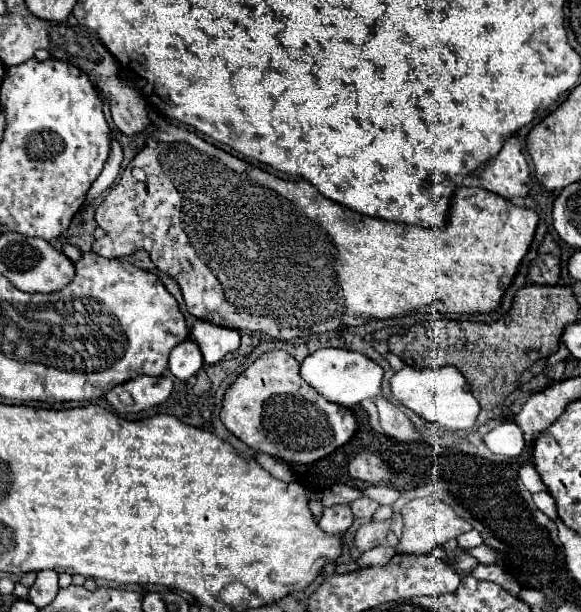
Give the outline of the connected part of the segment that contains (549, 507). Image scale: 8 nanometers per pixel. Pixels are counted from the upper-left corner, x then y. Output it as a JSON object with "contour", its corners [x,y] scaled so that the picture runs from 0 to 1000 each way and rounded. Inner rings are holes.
{"contour":[[[935,802],[935,809],[917,809],[917,815],[921,815],[921,825],[948,848],[948,851],[955,851],[962,842],[959,842],[959,828],[955,828],[955,819],[948,815],[948,809],[941,806],[941,802]]]}

